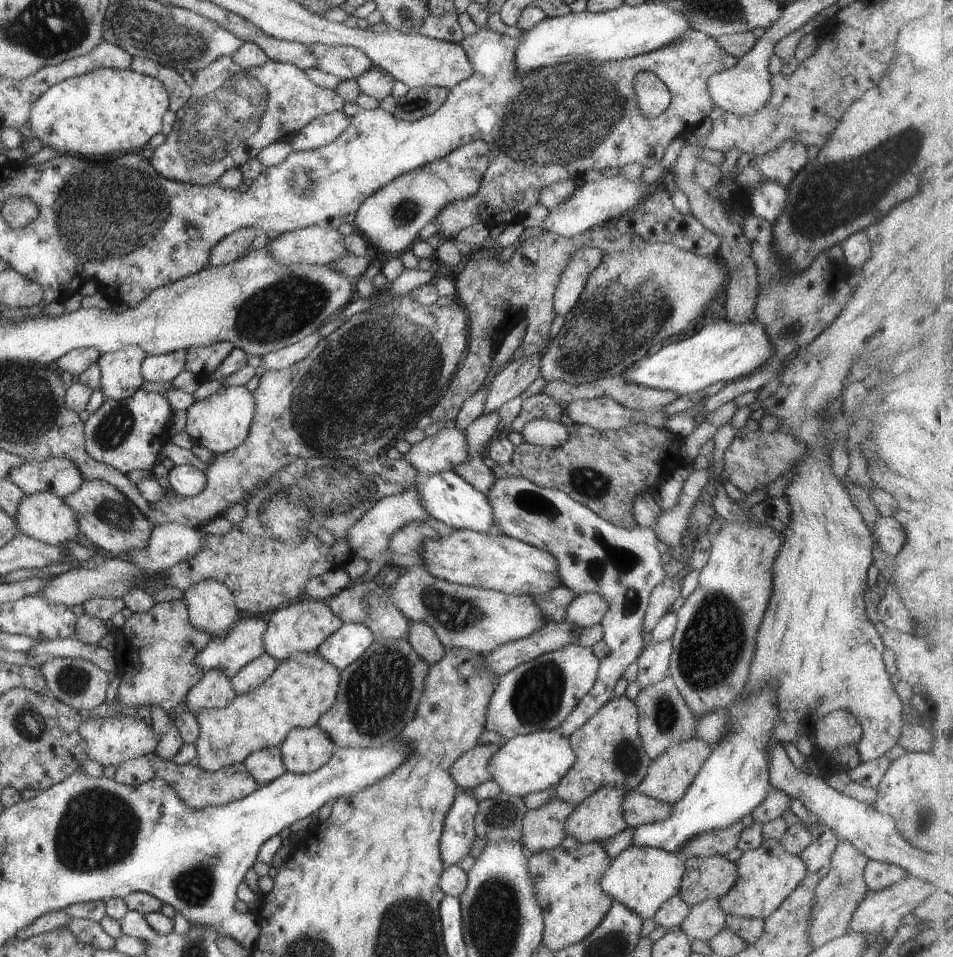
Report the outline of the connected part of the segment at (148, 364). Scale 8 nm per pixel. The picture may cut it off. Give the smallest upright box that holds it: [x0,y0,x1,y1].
[141,349,187,382]

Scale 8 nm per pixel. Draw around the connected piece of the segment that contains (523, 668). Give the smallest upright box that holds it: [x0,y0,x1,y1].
[485,645,600,740]

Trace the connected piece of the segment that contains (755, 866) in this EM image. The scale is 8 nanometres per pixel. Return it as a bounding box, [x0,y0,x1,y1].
[718,839,807,918]

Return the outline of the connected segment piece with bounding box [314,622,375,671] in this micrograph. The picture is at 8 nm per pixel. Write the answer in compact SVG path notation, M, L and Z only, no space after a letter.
M343 622L342 626L328 636L314 652L339 671L343 671L374 643L374 633L367 626Z

